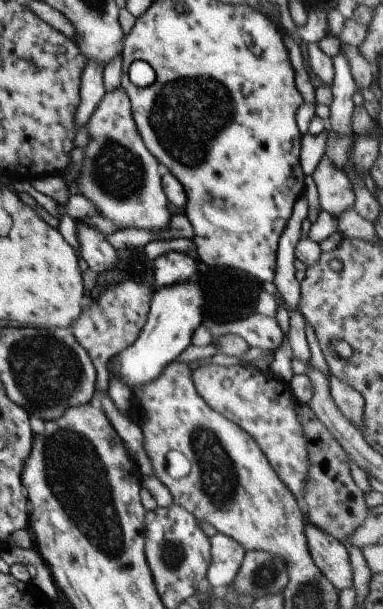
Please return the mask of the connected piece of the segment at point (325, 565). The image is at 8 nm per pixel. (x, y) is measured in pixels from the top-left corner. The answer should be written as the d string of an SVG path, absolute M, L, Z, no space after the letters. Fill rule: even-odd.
M309 522L306 524L306 540L313 562L338 592L354 586L354 571L346 543L322 532Z

